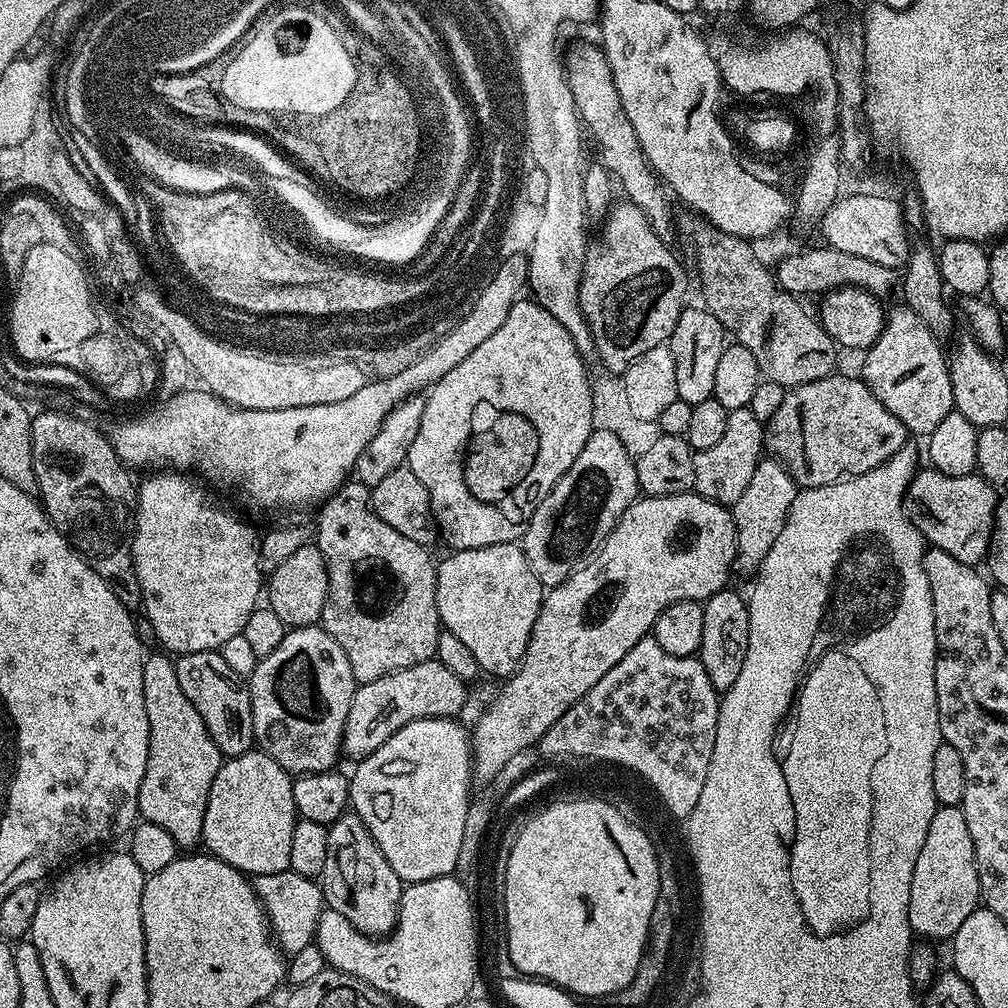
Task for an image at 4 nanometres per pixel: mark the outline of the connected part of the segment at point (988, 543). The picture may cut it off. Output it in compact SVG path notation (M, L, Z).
M924 466L917 471L908 492L904 496L904 511L909 513L912 524L923 534L925 541L933 548L946 550L958 562L979 565L979 560L989 555L992 547L992 533L996 527L997 489L987 484L979 474L970 476L943 476L936 468Z

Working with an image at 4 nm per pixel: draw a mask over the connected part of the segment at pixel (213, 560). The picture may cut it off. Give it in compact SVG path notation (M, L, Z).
M156 470L144 481L139 481L136 494L136 515L134 517L134 531L132 534L132 565L136 571L136 577L140 583L140 595L142 597L142 612L148 615L148 624L152 627L154 635L160 639L159 647L165 653L175 654L177 657L195 652L217 651L229 638L241 635L246 626L250 614L262 600L262 569L260 566L260 536L242 517L228 508L223 508L206 489L203 483L195 484L187 480L185 473L180 470Z

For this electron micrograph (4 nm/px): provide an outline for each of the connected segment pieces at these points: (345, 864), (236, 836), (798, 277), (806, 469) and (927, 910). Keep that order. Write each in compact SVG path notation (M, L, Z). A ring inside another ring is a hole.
M349 810L337 818L328 830L328 841L326 842L326 866L322 877L325 905L338 914L342 914L345 924L351 924L357 933L365 932L371 938L383 938L396 927L396 916L400 912L400 896L404 892L405 885L390 870L390 862L382 858L382 850L378 850L378 842L366 830L362 818L358 818L355 812Z
M253 750L225 759L221 763L218 774L214 774L214 782L210 786L210 794L206 802L206 818L202 822L202 844L211 855L222 862L237 868L239 872L255 878L262 874L278 874L289 871L290 838L294 834L294 826L298 813L294 806L293 777L274 758L266 753Z
M827 246L820 248L808 248L805 252L796 252L793 256L784 256L780 260L780 265L775 266L774 275L777 283L787 292L791 292L797 298L804 296L816 296L833 292L836 288L861 288L877 298L885 298L892 292L892 287L897 287L898 276L895 271L879 262L870 262L870 258L862 258L858 254L846 254L846 250L834 250Z
M833 374L824 378L818 378L817 381L806 382L804 385L789 387L785 391L782 398L782 406L778 406L774 418L770 418L766 422L766 448L775 459L783 464L785 470L792 475L794 482L801 489L817 488L818 486L826 486L827 484L836 484L840 480L846 480L849 476L857 476L858 474L866 474L870 470L874 470L878 466L885 464L894 454L898 454L898 450L902 450L909 443L910 433L906 426L902 426L902 422L898 422L898 418L894 418L894 414L890 414L890 410L886 410L886 406L882 406L882 402L878 402L878 398L864 383L863 379L852 376L839 376Z
M937 807L934 818L930 818L930 830L926 830L926 842L922 842L922 851L918 854L918 862L914 862L914 878L910 878L910 906L908 921L917 937L925 936L928 940L951 941L958 926L970 918L970 914L981 903L980 879L978 866L974 858L974 838L970 838L970 830L966 827L966 814L963 807Z

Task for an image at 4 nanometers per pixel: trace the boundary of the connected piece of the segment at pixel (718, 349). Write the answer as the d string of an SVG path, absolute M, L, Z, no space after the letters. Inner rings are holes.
M703 306L685 307L672 331L670 347L674 354L677 400L694 405L712 399L714 374L726 347L726 331L718 318Z

